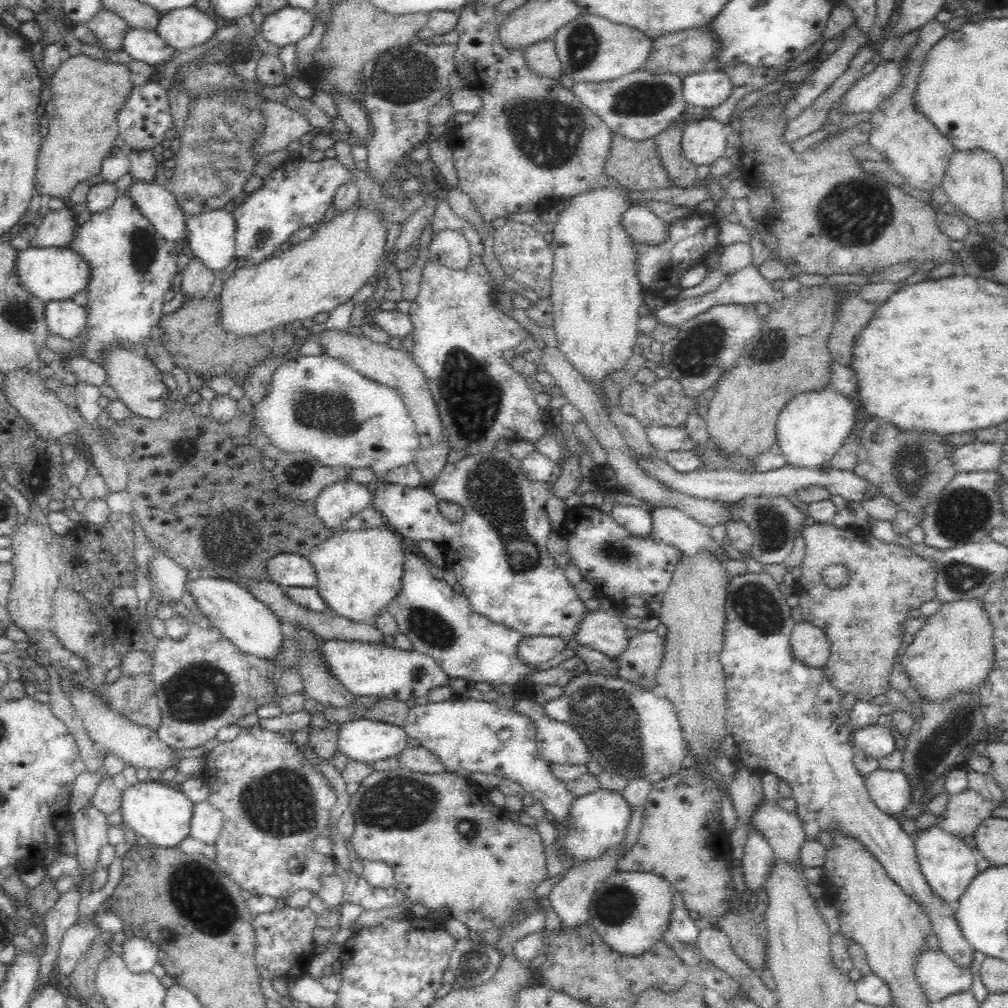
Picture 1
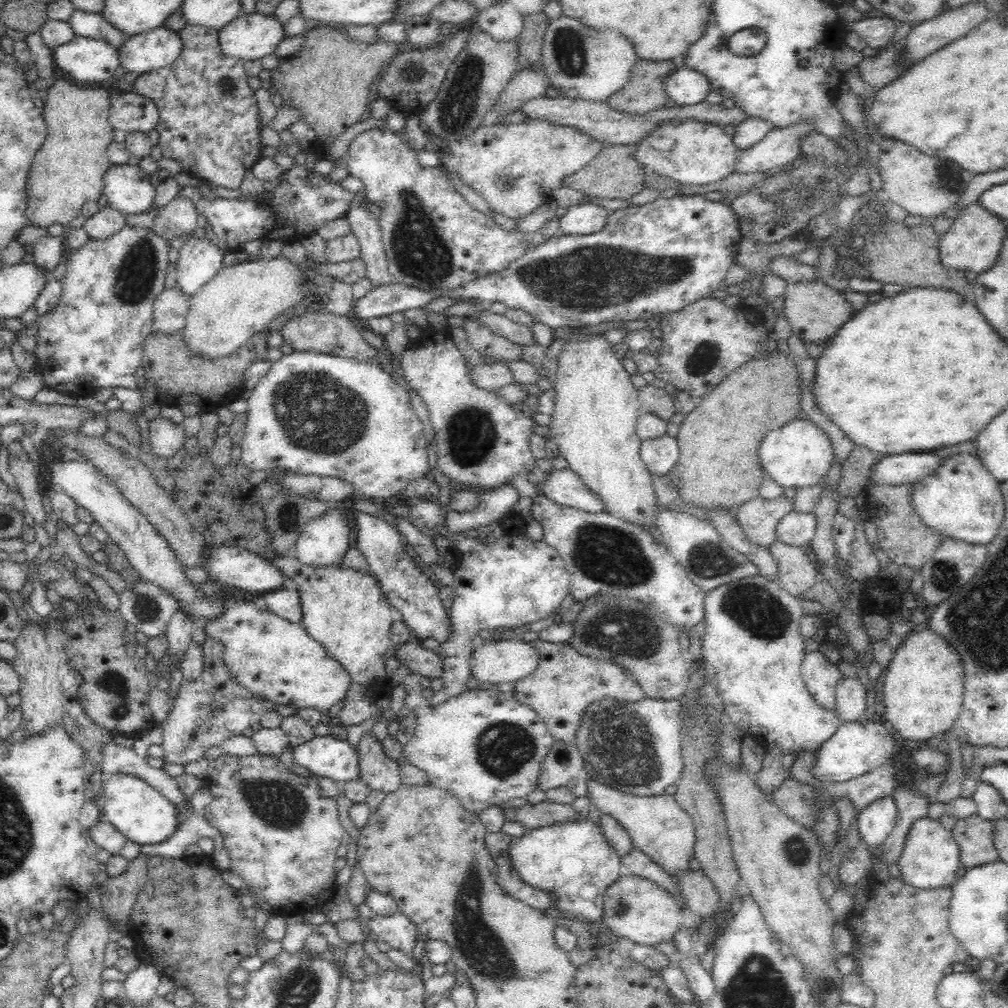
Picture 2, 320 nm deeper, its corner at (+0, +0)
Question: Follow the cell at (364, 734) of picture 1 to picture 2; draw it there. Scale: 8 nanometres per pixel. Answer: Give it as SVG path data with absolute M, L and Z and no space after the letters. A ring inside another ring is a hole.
M330 734L326 736L315 736L308 740L308 742L293 746L292 755L293 762L304 767L311 774L332 778L339 785L359 778L358 750L352 747L348 741L336 739L336 737Z

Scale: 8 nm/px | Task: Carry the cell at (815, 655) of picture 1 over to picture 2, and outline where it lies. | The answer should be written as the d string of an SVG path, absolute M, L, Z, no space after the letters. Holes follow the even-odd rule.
M818 651L810 652L803 656L801 675L806 688L812 699L828 711L834 711L839 715L836 708L836 684L842 677L836 665Z

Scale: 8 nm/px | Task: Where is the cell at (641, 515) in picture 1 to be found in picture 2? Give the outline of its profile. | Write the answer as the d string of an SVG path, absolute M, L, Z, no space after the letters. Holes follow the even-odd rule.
M568 468L546 473L538 494L560 506L577 508L586 512L604 512L600 497L584 487L582 480Z

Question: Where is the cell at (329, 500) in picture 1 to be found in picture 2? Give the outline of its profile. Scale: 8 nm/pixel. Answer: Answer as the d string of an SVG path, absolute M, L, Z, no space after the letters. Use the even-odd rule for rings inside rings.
M330 508L328 512L304 525L292 548L300 564L312 567L342 564L350 540L350 524L342 514L342 508Z

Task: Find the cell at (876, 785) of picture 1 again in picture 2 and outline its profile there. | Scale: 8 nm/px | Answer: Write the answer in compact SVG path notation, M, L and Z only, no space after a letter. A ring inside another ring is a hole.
M891 795L884 796L858 812L854 828L861 842L870 848L880 848L896 827L898 809Z

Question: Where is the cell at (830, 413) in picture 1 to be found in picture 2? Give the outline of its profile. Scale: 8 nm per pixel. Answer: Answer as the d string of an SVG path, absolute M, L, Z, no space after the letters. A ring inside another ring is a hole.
M795 419L768 432L758 448L758 463L765 475L782 489L798 490L819 485L828 473L834 454L828 435L816 423Z

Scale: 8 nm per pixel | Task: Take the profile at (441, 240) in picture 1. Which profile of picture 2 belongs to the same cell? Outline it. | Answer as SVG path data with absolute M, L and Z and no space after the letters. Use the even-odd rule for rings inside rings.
M382 127L366 129L354 138L346 155L349 174L362 181L364 200L380 207L382 216L378 227L382 233L389 272L396 283L436 291L436 297L449 295L476 279L503 271L526 251L547 239L538 232L505 229L492 219L490 213L482 213L471 207L454 189L449 174L441 166L425 167L418 162L416 151L409 147L402 132L382 130Z

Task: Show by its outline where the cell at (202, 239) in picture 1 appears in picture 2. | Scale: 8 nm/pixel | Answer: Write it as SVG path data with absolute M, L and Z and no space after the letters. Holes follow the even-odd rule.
M185 237L185 244L179 248L178 261L175 263L175 287L189 297L195 295L222 268L222 254L224 251L212 245L207 237Z

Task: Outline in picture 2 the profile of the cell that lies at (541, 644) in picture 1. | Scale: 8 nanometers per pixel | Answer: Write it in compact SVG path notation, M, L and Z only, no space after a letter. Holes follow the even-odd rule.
M487 638L479 643L471 660L473 678L492 684L516 682L528 676L538 664L538 654L530 643L518 639Z

